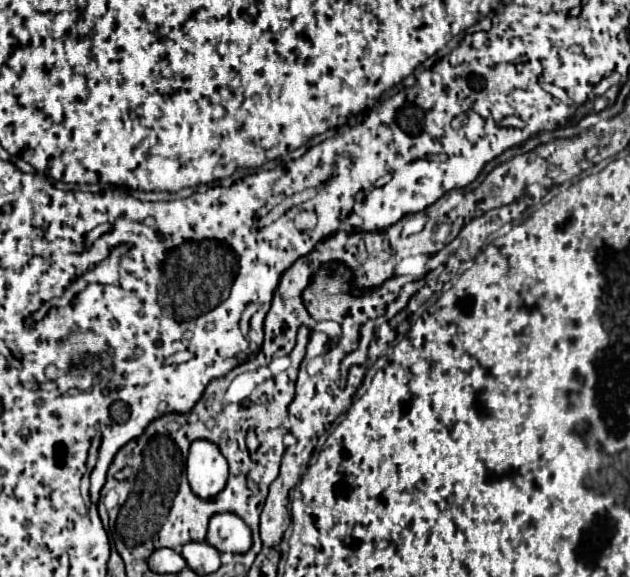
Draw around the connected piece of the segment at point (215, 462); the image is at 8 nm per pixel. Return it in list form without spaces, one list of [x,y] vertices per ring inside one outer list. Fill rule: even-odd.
[[[196,439],[190,445],[186,473],[192,491],[202,499],[210,499],[226,485],[228,463],[218,445],[208,439]]]

